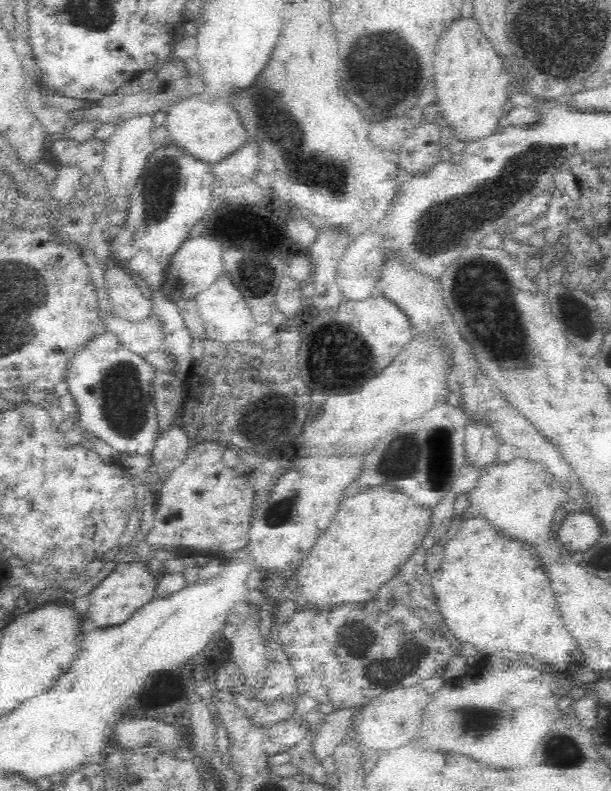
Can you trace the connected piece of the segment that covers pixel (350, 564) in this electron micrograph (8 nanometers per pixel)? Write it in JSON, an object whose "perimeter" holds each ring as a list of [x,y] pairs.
{"perimeter":[[[389,484],[368,487],[354,498],[340,502],[336,516],[330,520],[324,534],[316,540],[304,564],[298,567],[301,593],[307,597],[307,602],[314,604],[368,602],[384,582],[388,582],[407,564],[414,552],[425,547],[434,547],[443,527],[432,523],[410,494],[400,492]]]}

